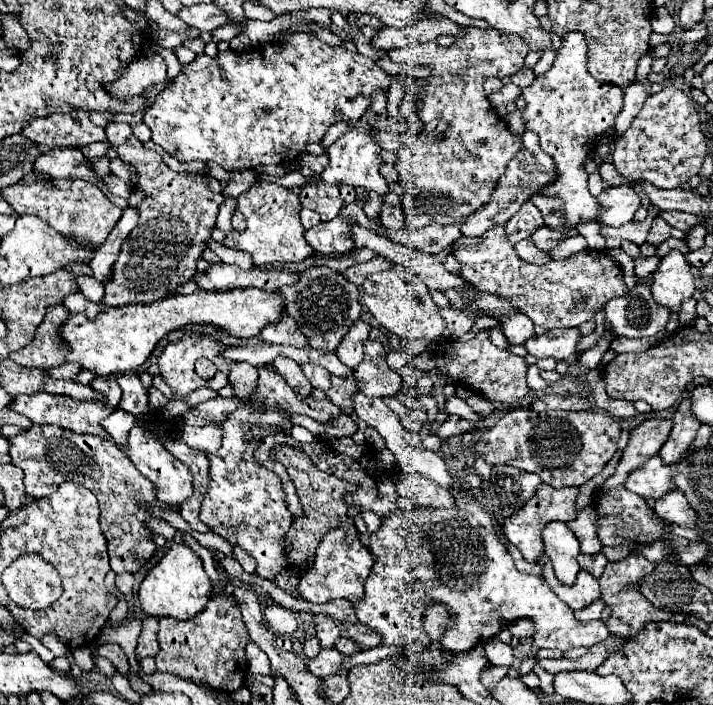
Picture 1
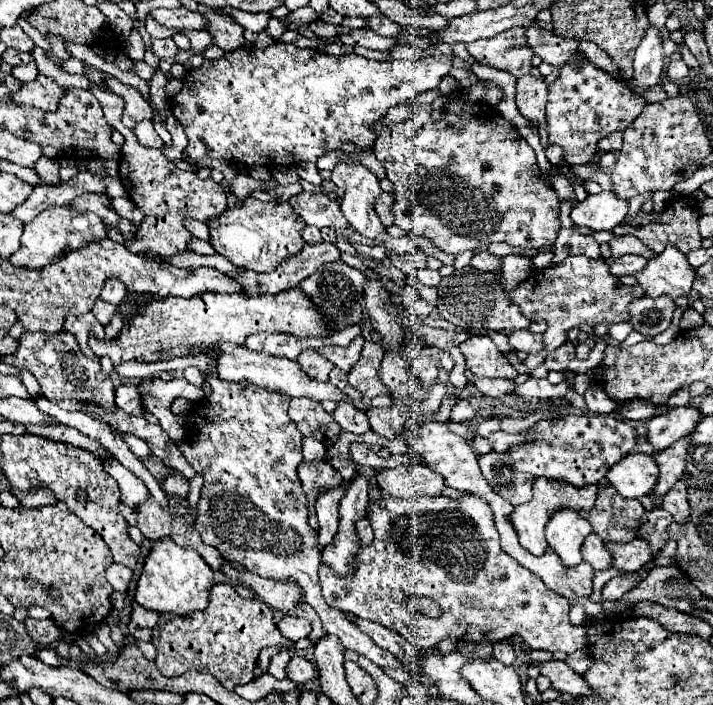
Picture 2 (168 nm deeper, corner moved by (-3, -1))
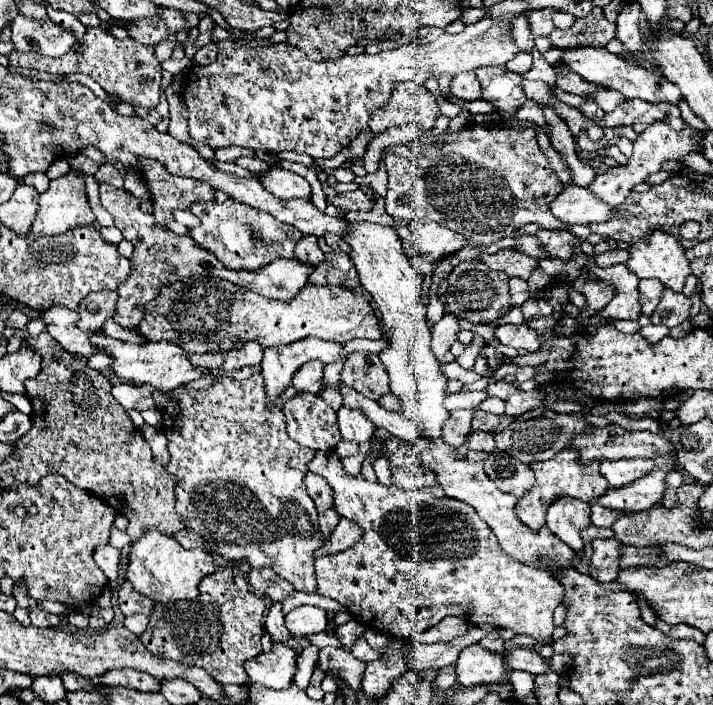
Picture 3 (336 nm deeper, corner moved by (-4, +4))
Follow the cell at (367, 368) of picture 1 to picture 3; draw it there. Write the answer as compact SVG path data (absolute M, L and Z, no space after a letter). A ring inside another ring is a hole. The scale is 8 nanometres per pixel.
M352 353L342 367L340 381L374 401L390 393L390 379L380 357L374 353Z

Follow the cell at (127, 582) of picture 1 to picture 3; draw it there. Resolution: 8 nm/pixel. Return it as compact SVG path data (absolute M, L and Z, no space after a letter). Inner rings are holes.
M102 545L94 551L94 561L110 581L118 579L118 565L120 565L120 551L118 549L114 549L110 545Z

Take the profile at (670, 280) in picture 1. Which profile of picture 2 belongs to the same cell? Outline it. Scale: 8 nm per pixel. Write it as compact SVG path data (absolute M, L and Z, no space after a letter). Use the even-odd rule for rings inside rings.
M667 246L665 252L651 258L645 270L641 270L635 278L647 296L669 296L675 300L691 294L695 270L689 266L683 252L679 252L675 246Z

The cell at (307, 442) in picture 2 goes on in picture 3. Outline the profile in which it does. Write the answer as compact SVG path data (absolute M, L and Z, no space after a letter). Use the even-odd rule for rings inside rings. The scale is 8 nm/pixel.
M316 451L308 471L318 473L332 487L338 515L354 521L362 529L362 537L350 549L320 557L320 567L316 567L316 593L338 601L366 629L378 629L388 637L412 639L438 625L442 617L454 615L468 625L488 623L498 629L532 635L538 643L550 641L554 631L552 615L564 597L562 585L546 569L524 565L504 553L492 529L470 505L450 497L434 497L426 491L384 487L366 481L362 475L348 475L336 451Z

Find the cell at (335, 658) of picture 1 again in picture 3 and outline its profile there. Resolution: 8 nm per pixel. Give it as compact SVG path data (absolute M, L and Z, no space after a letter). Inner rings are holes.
M272 643L268 653L260 653L254 661L246 661L250 681L270 689L286 689L296 673L296 651L286 643Z

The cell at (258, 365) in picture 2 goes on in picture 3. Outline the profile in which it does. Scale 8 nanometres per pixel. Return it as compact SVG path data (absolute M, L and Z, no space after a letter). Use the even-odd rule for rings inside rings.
M92 333L90 335L90 343L96 349L102 349L104 353L108 353L112 357L112 373L116 373L118 377L126 379L126 381L134 381L134 383L148 383L154 385L158 389L176 389L182 383L194 381L202 377L202 369L190 365L190 361L184 357L184 349L168 343L168 341L160 341L160 343L148 343L148 345L130 345L118 339L112 339L104 333Z

